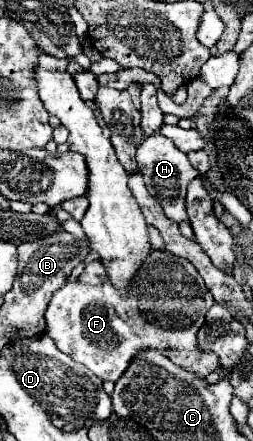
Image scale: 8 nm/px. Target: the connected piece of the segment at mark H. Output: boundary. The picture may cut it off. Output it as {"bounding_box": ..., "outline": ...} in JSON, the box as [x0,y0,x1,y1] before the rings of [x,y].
{"bounding_box":[136,133,198,223],"outline":[[[154,133],[146,137],[136,151],[136,161],[140,167],[140,173],[144,177],[144,183],[154,199],[158,199],[160,207],[168,215],[168,219],[174,219],[174,223],[188,221],[186,213],[186,181],[192,181],[198,177],[198,171],[188,163],[186,153],[182,153],[168,137],[162,137],[160,133]]]}

